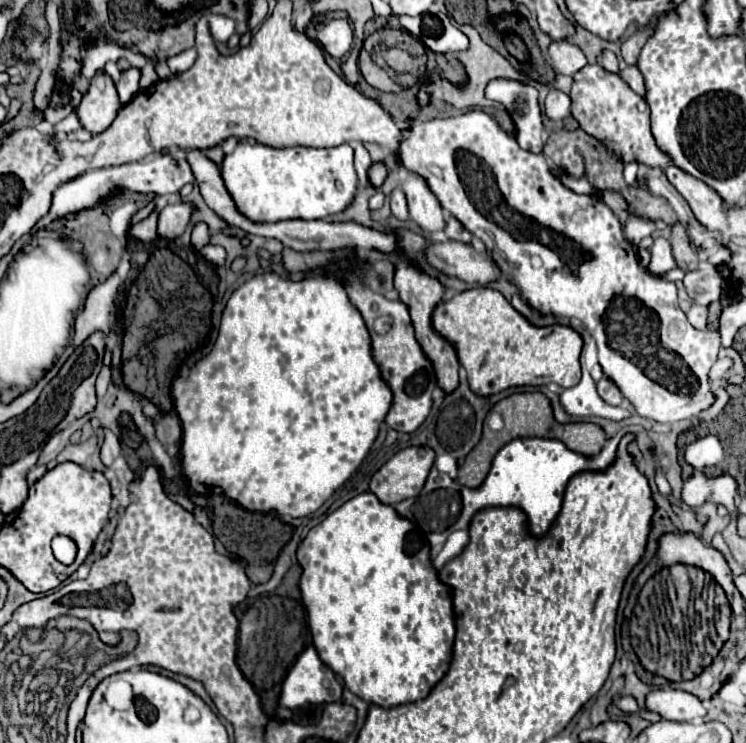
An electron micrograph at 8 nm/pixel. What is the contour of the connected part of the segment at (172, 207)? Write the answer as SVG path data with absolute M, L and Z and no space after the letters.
M178 202L164 206L158 216L158 234L168 240L182 236L186 226L190 224L190 216L194 210L196 206L192 202Z

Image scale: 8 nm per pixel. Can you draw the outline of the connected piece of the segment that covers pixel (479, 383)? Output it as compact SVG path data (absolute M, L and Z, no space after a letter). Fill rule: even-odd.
M478 286L464 290L456 296L452 296L446 302L440 302L432 312L432 328L436 334L446 338L460 360L460 366L468 374L470 390L478 396L492 396L508 388L516 386L546 386L546 384L558 384L562 388L570 388L578 382L580 376L580 350L582 350L582 338L578 332L574 332L568 326L548 326L548 328L534 328L530 322L526 322L524 316L520 316L510 302L498 292L488 286Z

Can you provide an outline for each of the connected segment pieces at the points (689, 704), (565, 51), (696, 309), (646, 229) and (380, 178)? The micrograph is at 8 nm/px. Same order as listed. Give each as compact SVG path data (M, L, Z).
M670 688L652 690L646 696L646 710L672 722L698 722L706 714L702 700L698 700L694 694Z
M566 40L552 42L548 54L558 74L576 74L580 68L586 66L586 56L582 54L582 50L574 44L568 44Z
M692 304L692 308L686 312L690 324L698 330L704 330L706 328L706 316L708 316L708 308L706 306L700 306L700 304Z
M634 214L628 216L628 220L624 224L624 234L632 244L638 244L642 238L652 236L654 232L656 232L656 226L652 220L646 220L646 218L640 218Z
M372 164L372 168L370 168L370 184L380 186L384 182L386 174L388 174L386 164Z

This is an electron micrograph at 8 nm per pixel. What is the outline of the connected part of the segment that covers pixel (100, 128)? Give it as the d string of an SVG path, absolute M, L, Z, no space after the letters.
M98 72L90 80L90 88L84 94L80 106L74 110L82 128L86 128L90 134L102 134L114 122L120 110L114 82L106 74Z

